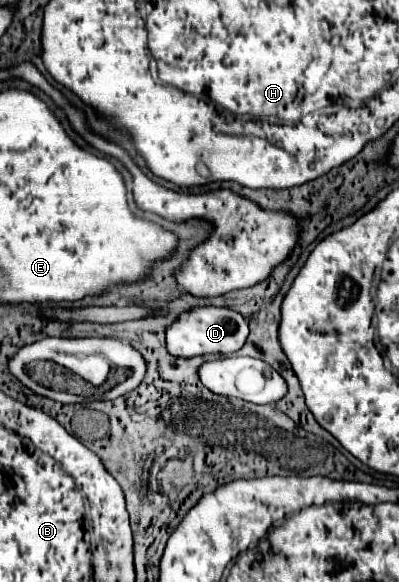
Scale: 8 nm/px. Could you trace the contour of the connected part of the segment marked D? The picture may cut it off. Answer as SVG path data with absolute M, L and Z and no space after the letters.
M203 306L181 314L181 318L167 328L167 350L177 358L193 358L207 354L229 356L243 348L247 336L249 336L249 326L241 314L237 314L231 308Z

